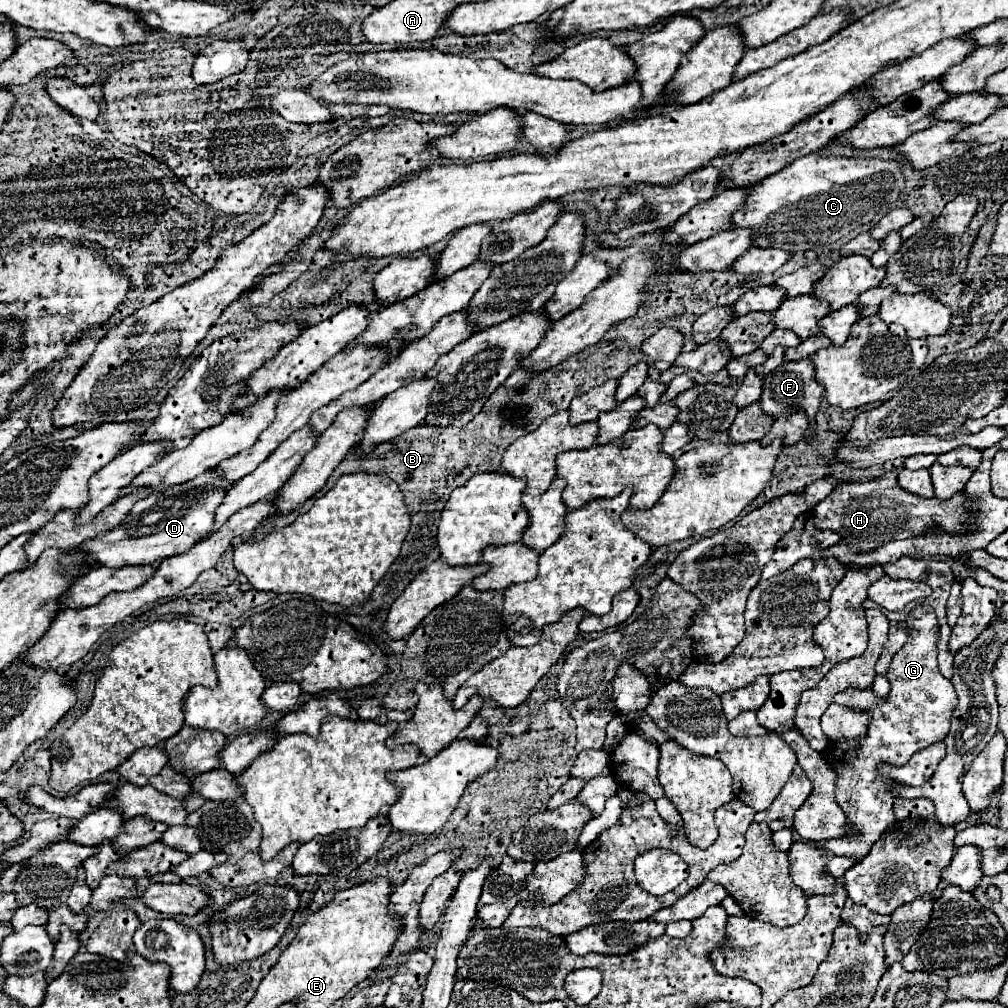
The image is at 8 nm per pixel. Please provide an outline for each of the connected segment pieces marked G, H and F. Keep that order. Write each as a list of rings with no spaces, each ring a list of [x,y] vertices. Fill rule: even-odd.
[[[925,603],[925,605],[917,605],[915,609],[909,611],[907,615],[907,633],[909,639],[907,643],[895,653],[891,667],[887,671],[887,679],[891,683],[891,693],[887,699],[879,699],[873,691],[861,691],[861,689],[845,689],[841,693],[835,695],[835,703],[843,705],[847,709],[853,711],[867,711],[869,713],[869,727],[867,727],[867,735],[861,741],[829,741],[829,745],[823,751],[825,761],[833,767],[833,771],[837,773],[837,781],[835,781],[835,799],[839,803],[839,807],[843,809],[849,829],[853,829],[851,837],[841,837],[841,839],[827,839],[823,843],[825,849],[833,851],[835,855],[849,855],[849,859],[857,859],[861,861],[865,857],[865,853],[869,853],[869,847],[873,847],[873,843],[881,837],[881,833],[891,827],[895,823],[895,813],[893,813],[893,803],[897,799],[897,795],[891,791],[893,785],[897,785],[895,779],[883,777],[877,767],[881,763],[889,763],[895,767],[905,765],[917,751],[943,741],[945,735],[949,733],[951,727],[951,715],[957,707],[957,693],[953,689],[953,683],[949,679],[945,679],[939,673],[937,667],[937,641],[939,641],[939,621],[935,611]]]
[[[895,471],[885,473],[883,477],[865,481],[865,483],[841,483],[813,509],[815,527],[825,531],[837,531],[841,539],[855,553],[875,551],[887,541],[909,539],[913,535],[925,535],[929,527],[941,527],[941,531],[957,533],[961,531],[961,523],[965,523],[965,507],[969,507],[969,499],[965,499],[965,491],[955,493],[951,499],[941,501],[937,497],[925,499],[917,497],[897,485]]]
[[[801,359],[801,361],[787,361],[781,367],[777,367],[773,373],[765,375],[759,405],[773,419],[781,419],[781,417],[785,419],[797,411],[805,411],[807,417],[813,419],[821,399],[823,399],[823,387],[815,381],[815,367],[809,359]]]

